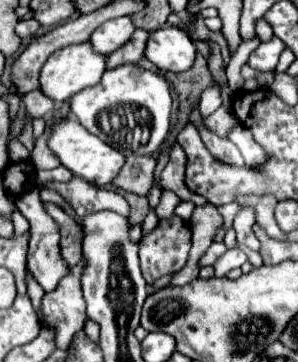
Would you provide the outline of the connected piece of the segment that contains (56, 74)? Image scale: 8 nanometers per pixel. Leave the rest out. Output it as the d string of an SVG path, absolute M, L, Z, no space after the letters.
M88 42L72 44L68 48L62 48L54 52L46 64L40 70L40 90L44 96L48 96L54 102L66 102L70 96L78 94L84 88L90 88L100 82L100 76L106 70L106 56L100 56L98 52L92 52L92 46Z

